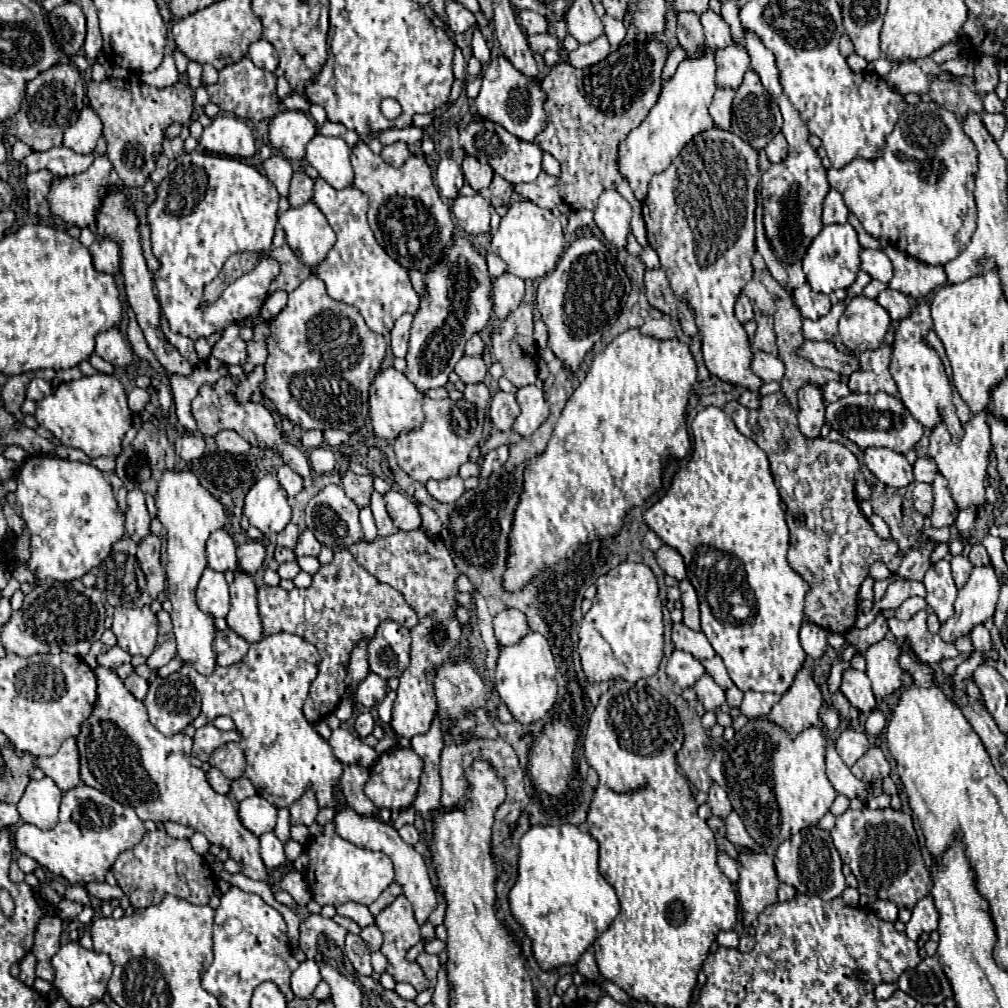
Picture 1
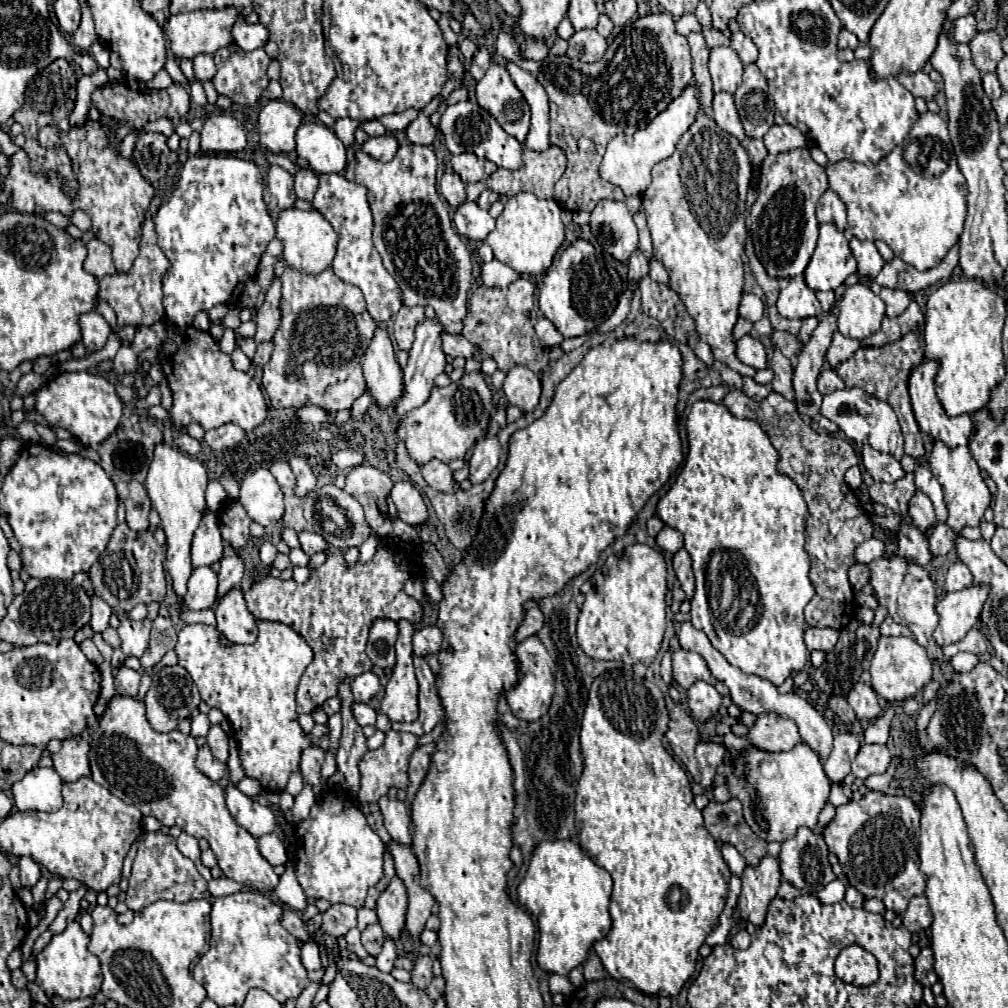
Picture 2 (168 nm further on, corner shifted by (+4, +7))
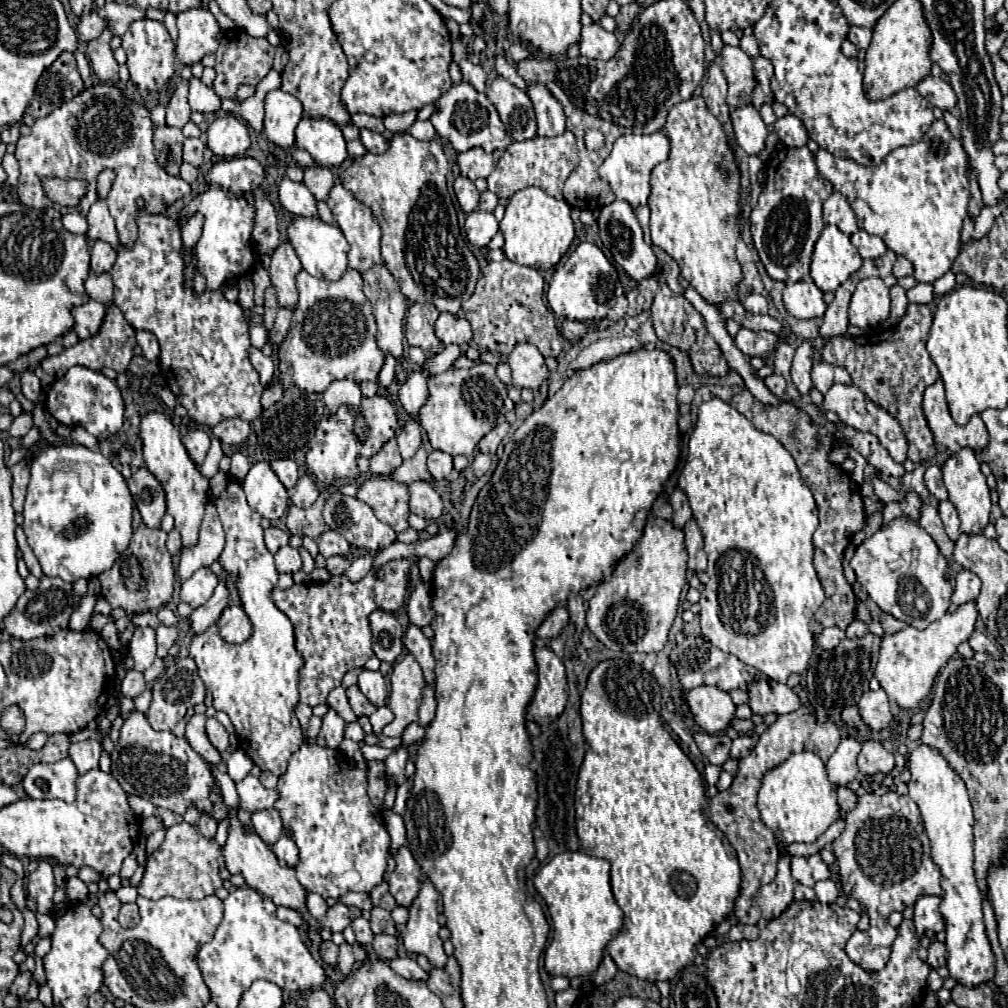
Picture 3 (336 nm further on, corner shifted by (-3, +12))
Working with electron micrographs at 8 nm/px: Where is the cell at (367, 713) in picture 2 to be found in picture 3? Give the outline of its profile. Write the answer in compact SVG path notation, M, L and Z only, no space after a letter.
M349 686L347 688L347 698L349 698L349 704L353 708L353 712L357 716L371 716L377 708L359 692L359 686Z

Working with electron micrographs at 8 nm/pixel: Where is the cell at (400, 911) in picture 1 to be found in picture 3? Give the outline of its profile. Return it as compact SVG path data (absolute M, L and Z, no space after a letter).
M401 846L397 850L395 862L397 862L397 866L389 878L389 892L395 896L399 906L409 906L421 888L421 880L419 880L421 868L415 862L415 858L411 856L409 848L405 848L405 846Z

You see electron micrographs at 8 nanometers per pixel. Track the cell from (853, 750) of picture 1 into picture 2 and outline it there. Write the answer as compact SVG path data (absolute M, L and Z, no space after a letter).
M838 733L834 737L834 749L824 761L824 773L832 783L840 783L850 773L850 763L860 749L860 739L852 733Z

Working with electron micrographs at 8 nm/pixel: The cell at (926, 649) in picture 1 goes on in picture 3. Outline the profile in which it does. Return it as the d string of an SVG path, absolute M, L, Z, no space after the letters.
M881 614L879 622L881 622L885 634L895 634L895 632L899 632L899 630L903 630L907 626L905 622L901 622L901 620L897 620L897 618L889 616L889 614Z

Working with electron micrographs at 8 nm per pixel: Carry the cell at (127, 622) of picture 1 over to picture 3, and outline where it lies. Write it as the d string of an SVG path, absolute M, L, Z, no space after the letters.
M137 628L129 642L129 654L135 660L133 668L139 672L145 672L157 658L155 656L155 630Z

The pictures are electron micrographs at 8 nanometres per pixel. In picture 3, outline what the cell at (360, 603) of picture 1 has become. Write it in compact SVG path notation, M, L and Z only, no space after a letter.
M391 560L387 562L381 570L369 572L361 582L353 584L345 576L331 576L329 582L309 582L309 584L293 584L287 590L273 590L273 600L281 612L287 614L295 628L295 648L303 656L303 666L299 670L299 700L317 706L317 704L327 704L327 694L341 684L343 676L347 670L355 666L365 666L365 662L373 656L371 648L371 628L367 616L373 610L385 610L385 612L395 612L403 606L405 594L407 594L407 584L409 584L409 570L411 562L409 560Z

